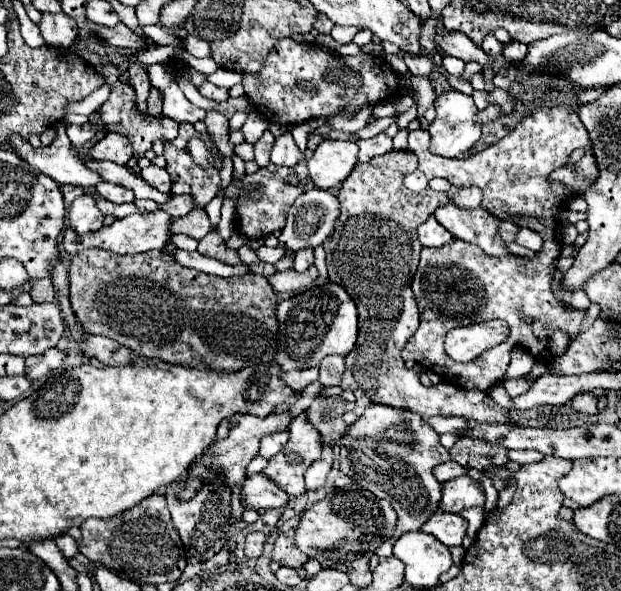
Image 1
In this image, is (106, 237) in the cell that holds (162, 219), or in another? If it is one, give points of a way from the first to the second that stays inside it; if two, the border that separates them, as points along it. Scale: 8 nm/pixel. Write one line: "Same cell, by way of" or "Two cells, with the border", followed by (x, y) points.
Same cell, by way of (119, 231)

